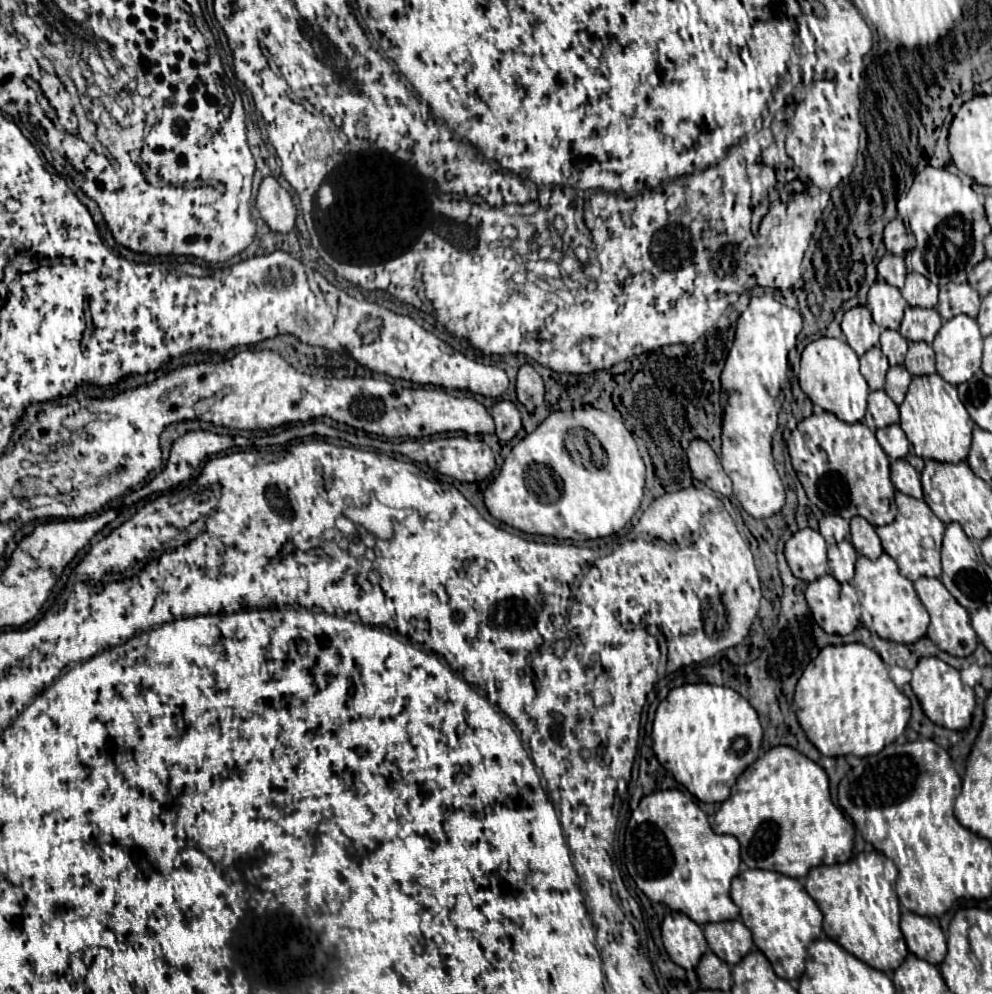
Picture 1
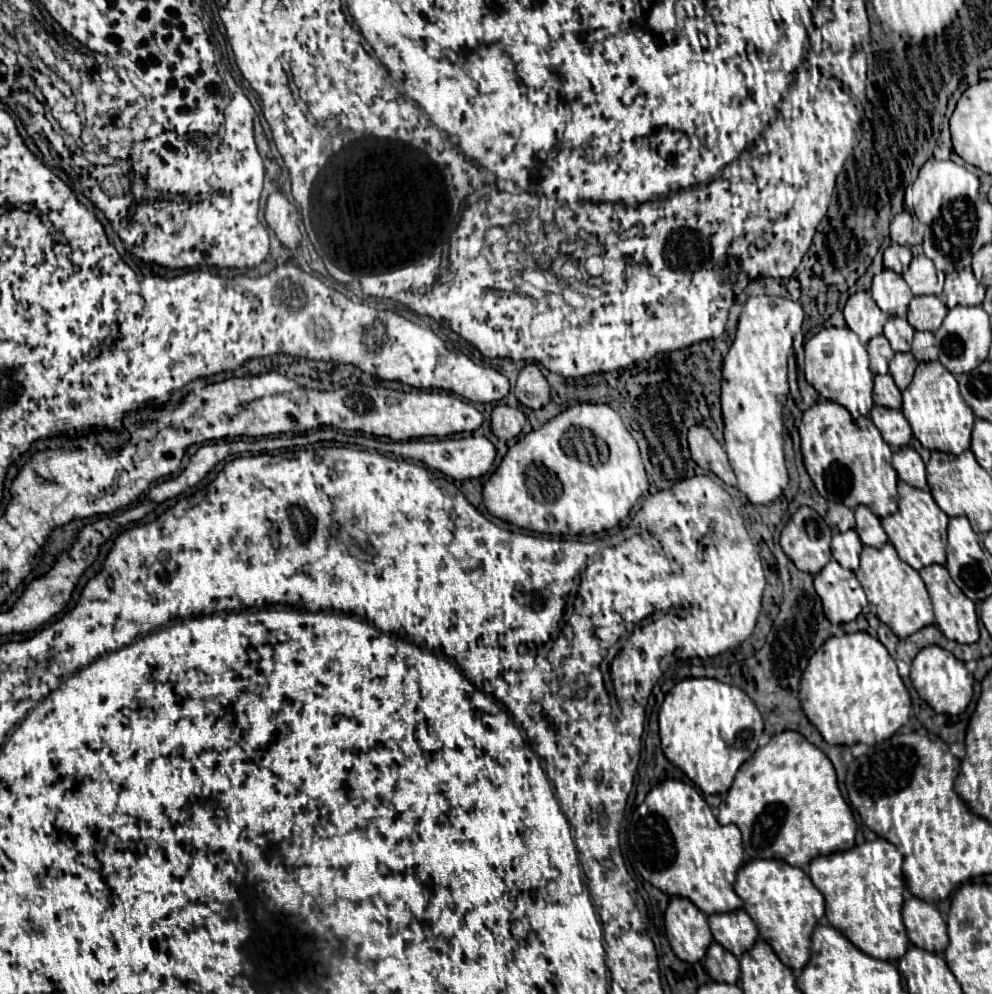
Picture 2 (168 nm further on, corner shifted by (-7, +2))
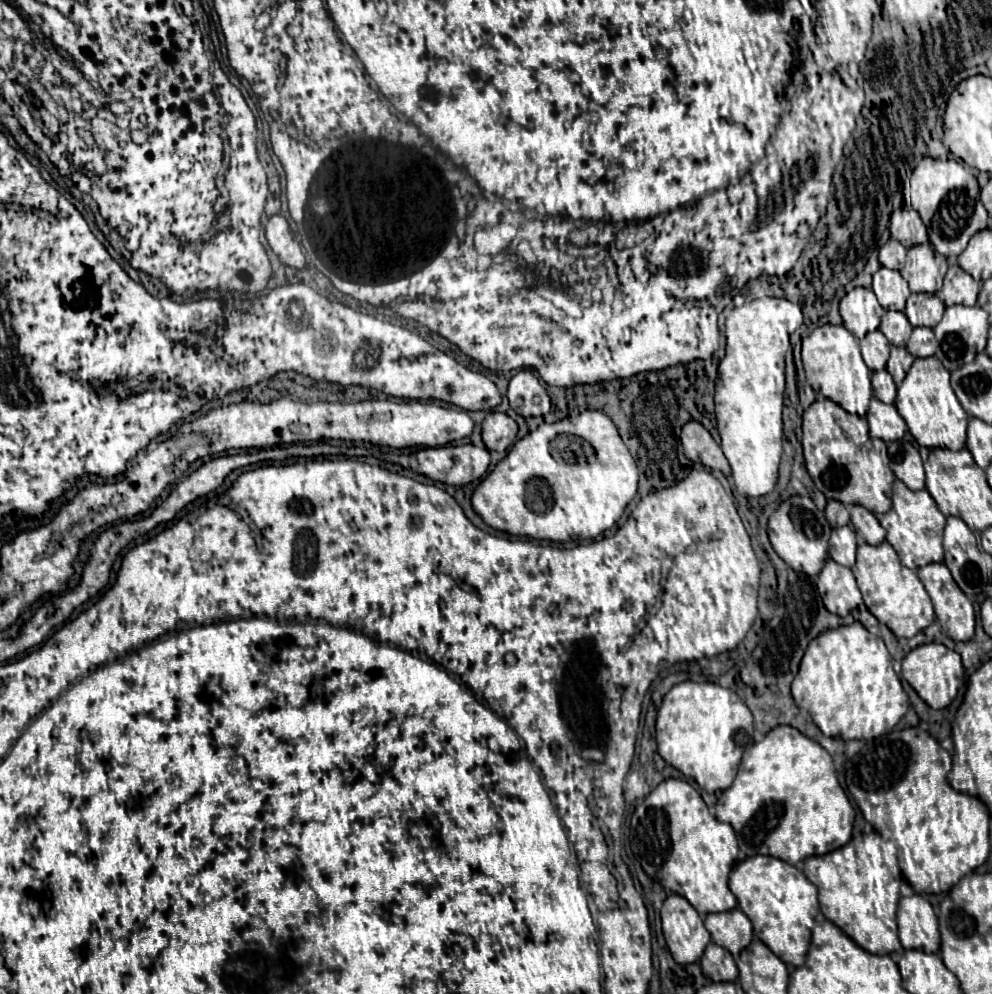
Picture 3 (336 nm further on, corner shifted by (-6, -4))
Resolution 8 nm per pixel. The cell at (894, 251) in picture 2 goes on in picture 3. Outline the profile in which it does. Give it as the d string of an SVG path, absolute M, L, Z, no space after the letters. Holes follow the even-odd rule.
M888 240L882 248L880 248L880 264L892 270L900 270L904 266L906 260L906 248L898 242L898 240Z

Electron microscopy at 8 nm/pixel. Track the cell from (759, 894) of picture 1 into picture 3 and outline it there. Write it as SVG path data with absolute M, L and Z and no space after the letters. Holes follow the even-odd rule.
M748 856L732 868L728 886L740 910L752 920L754 934L788 966L804 964L810 930L818 914L818 890L802 870L774 856Z

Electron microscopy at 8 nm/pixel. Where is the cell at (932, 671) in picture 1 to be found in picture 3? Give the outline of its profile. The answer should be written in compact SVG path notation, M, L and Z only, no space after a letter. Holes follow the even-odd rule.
M922 644L910 650L902 660L902 678L918 692L918 696L932 708L946 708L960 692L964 684L964 668L960 654L946 648L944 644Z

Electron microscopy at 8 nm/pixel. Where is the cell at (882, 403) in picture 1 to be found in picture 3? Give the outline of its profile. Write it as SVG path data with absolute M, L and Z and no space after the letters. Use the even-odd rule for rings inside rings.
M886 370L874 372L872 374L872 390L874 396L886 404L894 404L896 400L896 384L892 380L892 376Z

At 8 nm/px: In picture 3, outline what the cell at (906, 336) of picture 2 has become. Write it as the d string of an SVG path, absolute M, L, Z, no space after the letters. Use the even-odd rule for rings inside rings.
M886 312L880 322L880 332L888 338L892 346L906 346L912 334L912 324L908 324L904 312Z

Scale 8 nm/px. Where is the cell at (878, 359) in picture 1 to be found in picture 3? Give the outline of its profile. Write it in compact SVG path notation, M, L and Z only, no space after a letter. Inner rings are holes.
M880 330L868 332L868 336L860 340L860 348L862 348L864 362L872 372L886 368L886 362L890 356L890 342Z

